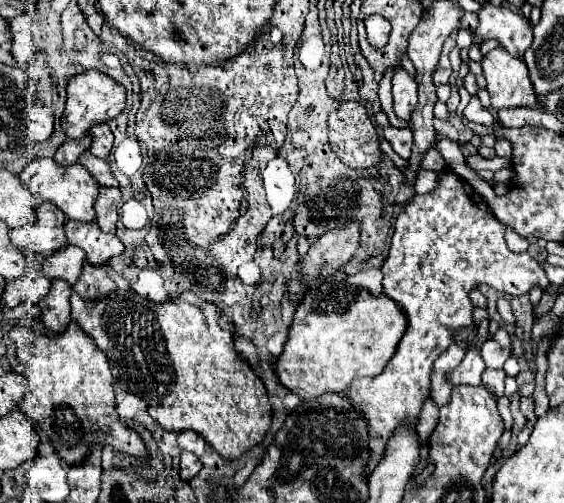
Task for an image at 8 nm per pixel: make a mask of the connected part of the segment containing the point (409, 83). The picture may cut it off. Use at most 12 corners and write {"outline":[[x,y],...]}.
{"outline":[[407,70],[393,74],[393,108],[409,120],[417,104],[417,82]]}

